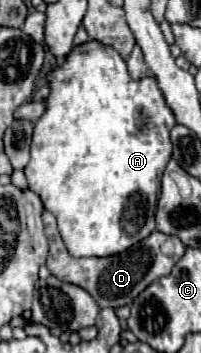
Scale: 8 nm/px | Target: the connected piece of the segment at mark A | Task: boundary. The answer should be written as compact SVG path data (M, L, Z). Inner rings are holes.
M101 42L73 48L65 62L49 74L51 94L47 110L37 120L31 140L31 160L25 166L29 188L57 218L61 238L71 256L115 256L141 242L155 230L153 214L161 190L161 174L171 158L169 130L177 124L165 106L153 76L131 80L125 60Z

